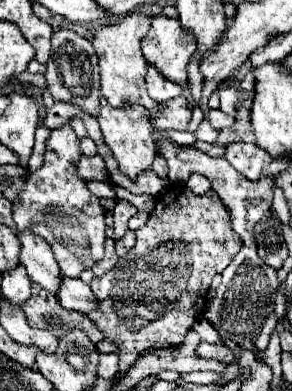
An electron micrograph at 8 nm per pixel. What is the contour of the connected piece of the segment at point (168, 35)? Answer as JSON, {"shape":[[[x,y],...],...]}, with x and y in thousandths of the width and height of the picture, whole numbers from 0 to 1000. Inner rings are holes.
{"shape":[[[527,41],[521,66],[486,102],[486,138],[507,169],[527,169],[562,199],[637,220],[637,169],[664,128],[664,97],[610,66],[610,51]]]}

